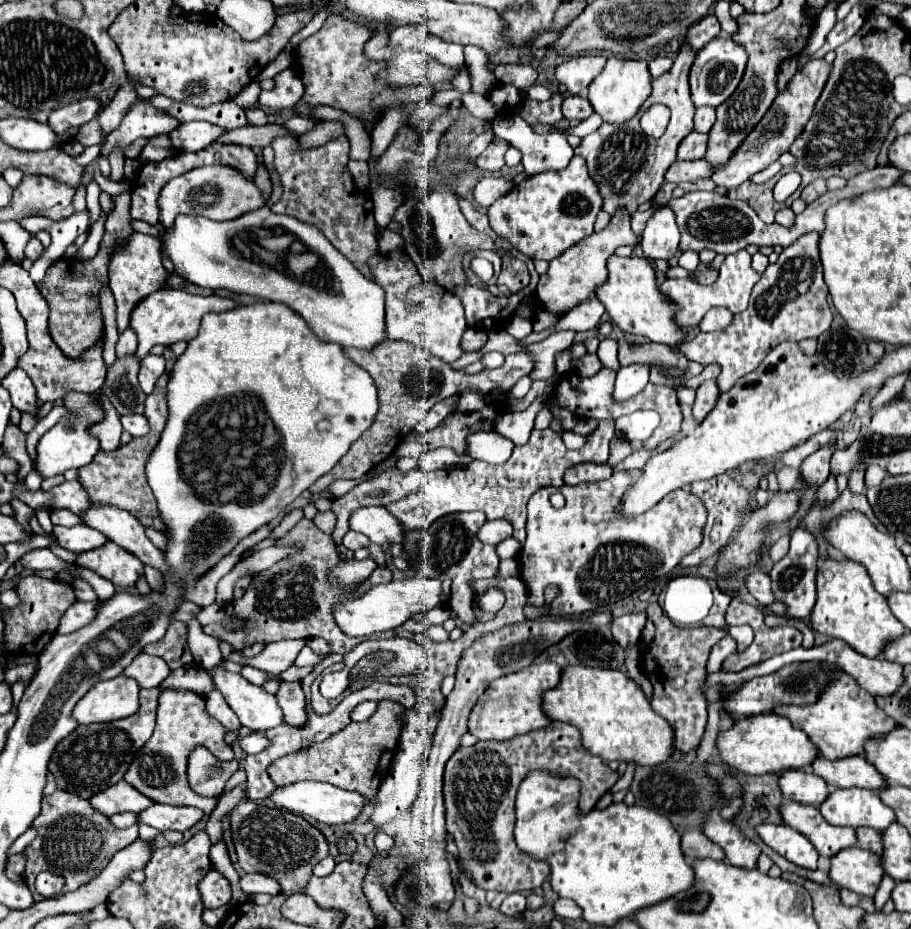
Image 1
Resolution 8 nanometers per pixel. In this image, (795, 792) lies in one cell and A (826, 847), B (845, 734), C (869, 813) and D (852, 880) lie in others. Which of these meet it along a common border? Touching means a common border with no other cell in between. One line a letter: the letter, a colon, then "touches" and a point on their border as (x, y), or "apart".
A: touches (800, 802)
B: apart
C: touches (825, 799)
D: apart

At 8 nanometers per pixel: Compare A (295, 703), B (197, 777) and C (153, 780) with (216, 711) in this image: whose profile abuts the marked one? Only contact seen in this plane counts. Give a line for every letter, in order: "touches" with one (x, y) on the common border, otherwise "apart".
A: apart
B: apart
C: touches (213, 717)

